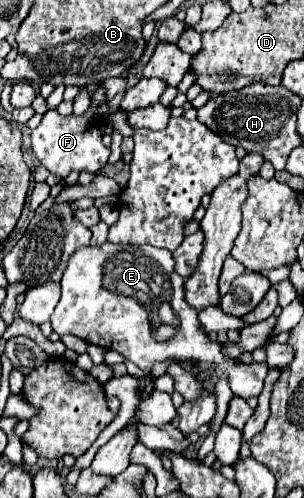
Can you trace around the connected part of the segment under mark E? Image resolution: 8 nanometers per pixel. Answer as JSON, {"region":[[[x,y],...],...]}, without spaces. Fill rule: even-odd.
{"region":[[[110,242],[86,246],[70,258],[60,284],[62,296],[50,318],[54,332],[60,336],[74,334],[88,344],[116,350],[140,370],[152,368],[156,362],[188,362],[194,374],[212,372],[208,376],[212,386],[226,376],[234,396],[244,400],[260,396],[270,370],[268,364],[244,364],[228,356],[220,342],[208,338],[198,312],[184,300],[184,278],[176,274],[170,250]]]}

